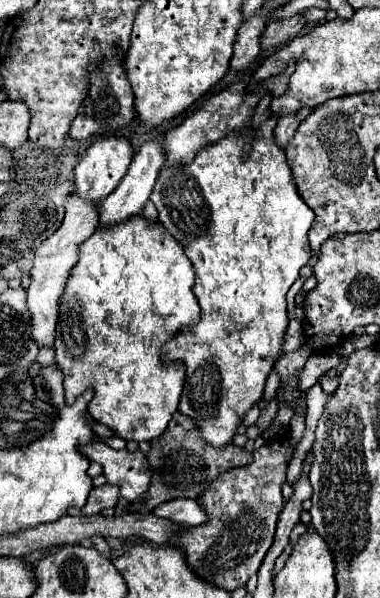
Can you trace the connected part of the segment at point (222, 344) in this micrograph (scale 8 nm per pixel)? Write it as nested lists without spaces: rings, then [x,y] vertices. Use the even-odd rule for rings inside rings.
[[[264,95],[262,101],[258,103],[256,107],[256,115],[254,115],[254,123],[252,123],[252,131],[246,135],[246,137],[240,137],[240,135],[230,135],[228,139],[216,143],[214,147],[206,147],[202,149],[196,159],[190,163],[190,165],[176,165],[176,167],[170,167],[170,169],[162,169],[160,177],[156,179],[156,185],[154,185],[154,191],[152,191],[152,203],[156,205],[158,209],[158,221],[164,225],[164,229],[184,247],[188,259],[192,261],[192,267],[194,267],[194,273],[196,273],[196,287],[194,287],[194,295],[202,307],[202,317],[200,317],[200,323],[196,327],[188,327],[188,329],[182,329],[172,341],[168,341],[164,347],[162,347],[162,361],[164,363],[172,363],[172,361],[182,361],[186,365],[186,381],[184,381],[184,393],[180,397],[180,407],[178,411],[188,415],[194,425],[200,429],[200,437],[214,445],[216,449],[222,449],[228,445],[228,441],[234,439],[236,435],[236,429],[238,425],[242,423],[244,415],[260,401],[262,393],[264,393],[264,385],[266,385],[266,379],[276,363],[276,359],[282,355],[282,343],[284,343],[284,333],[286,333],[286,327],[288,327],[288,315],[286,315],[286,293],[288,289],[292,287],[292,283],[298,279],[300,275],[300,269],[310,261],[312,257],[312,251],[310,251],[310,245],[308,245],[308,229],[314,221],[314,211],[302,201],[302,197],[298,195],[296,191],[296,185],[292,181],[292,171],[288,169],[288,163],[286,163],[286,153],[272,141],[272,129],[276,125],[276,115],[270,111],[270,101],[272,97],[270,95]],[[246,143],[252,143],[252,153],[250,155],[244,155],[244,145]],[[204,227],[212,227],[212,241],[208,241],[208,231]]]

